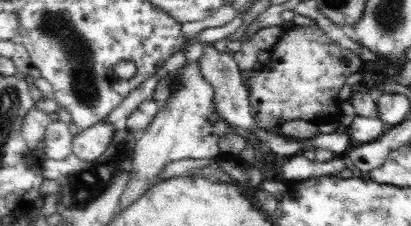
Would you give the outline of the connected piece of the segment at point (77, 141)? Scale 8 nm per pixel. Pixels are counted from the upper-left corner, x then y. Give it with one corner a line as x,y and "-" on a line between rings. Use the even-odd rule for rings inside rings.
98,122
73,137
71,153
84,161
98,159
112,141
118,124

